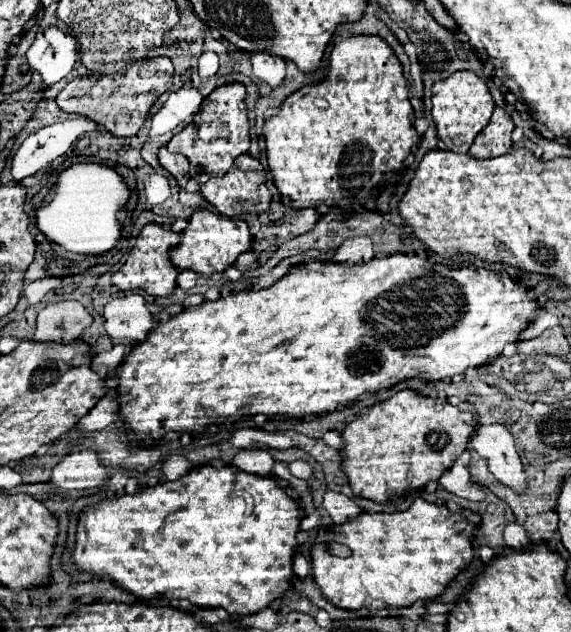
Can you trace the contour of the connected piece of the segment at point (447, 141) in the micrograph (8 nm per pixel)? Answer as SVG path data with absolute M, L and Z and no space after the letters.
M457 71L447 79L441 79L433 85L433 121L437 127L437 135L443 141L445 149L467 153L475 135L489 123L493 113L493 97L489 93L489 87L473 73L473 71Z

